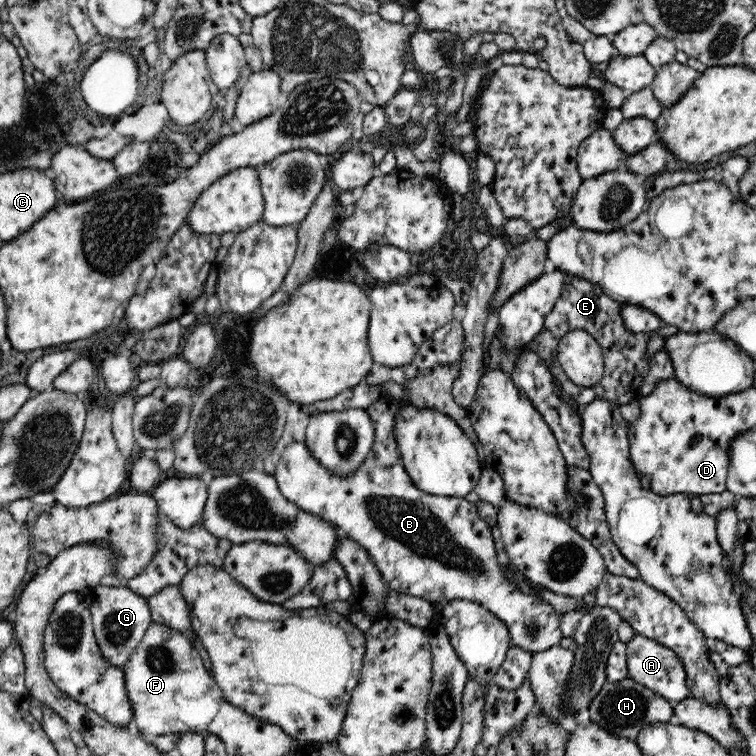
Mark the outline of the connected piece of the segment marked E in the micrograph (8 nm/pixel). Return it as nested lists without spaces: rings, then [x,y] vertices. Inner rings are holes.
[[[570,276],[568,284],[555,302],[554,308],[545,316],[542,331],[536,338],[537,352],[543,358],[551,371],[557,377],[563,389],[581,406],[590,404],[594,398],[628,404],[636,401],[643,394],[640,392],[642,380],[648,372],[649,362],[644,359],[648,333],[631,334],[625,330],[620,308],[624,304],[616,302],[608,296],[598,285],[592,284],[580,277]],[[572,330],[584,330],[592,335],[600,345],[605,362],[605,373],[602,380],[592,388],[579,387],[566,376],[562,365],[557,360],[557,343]]]

